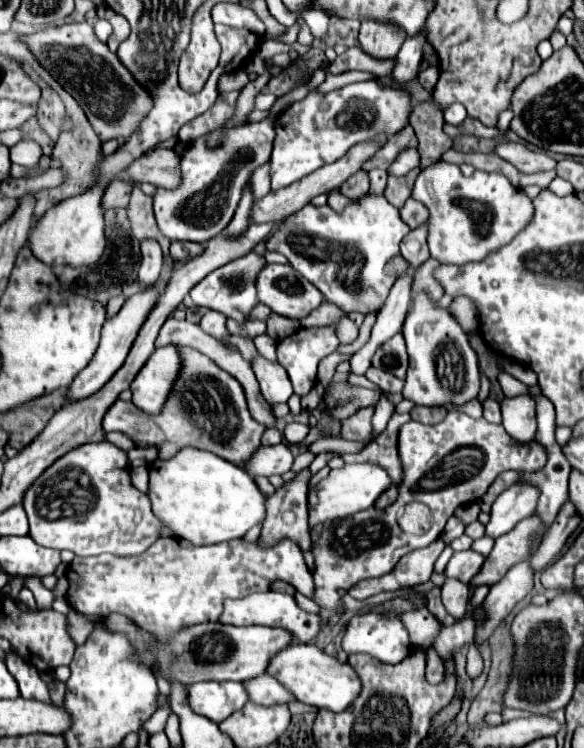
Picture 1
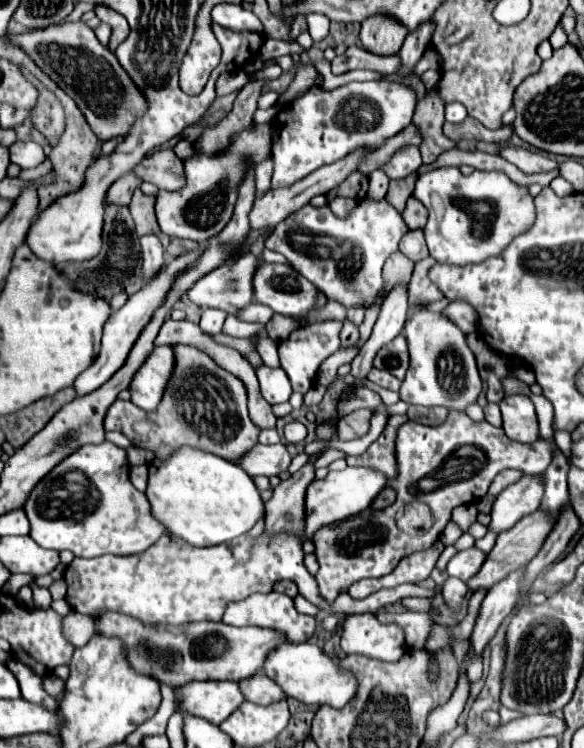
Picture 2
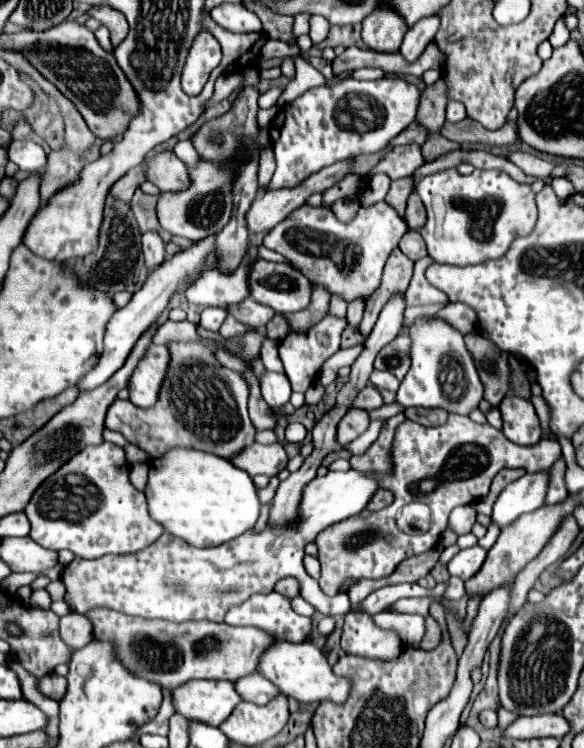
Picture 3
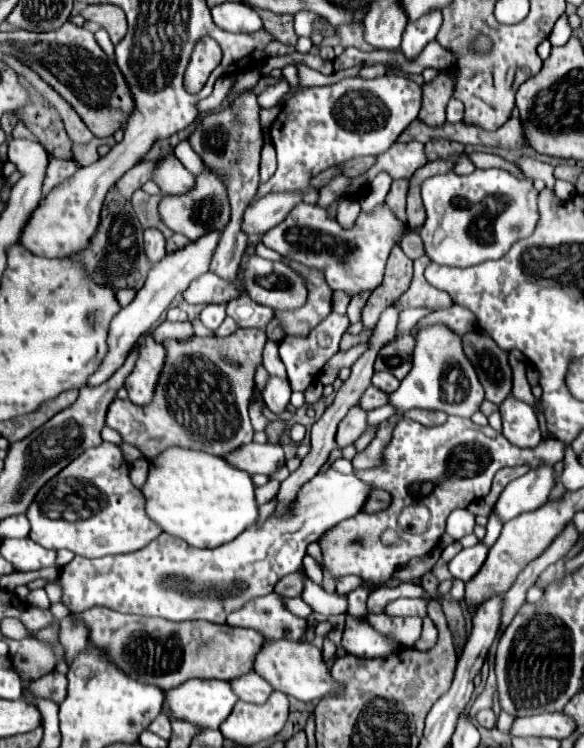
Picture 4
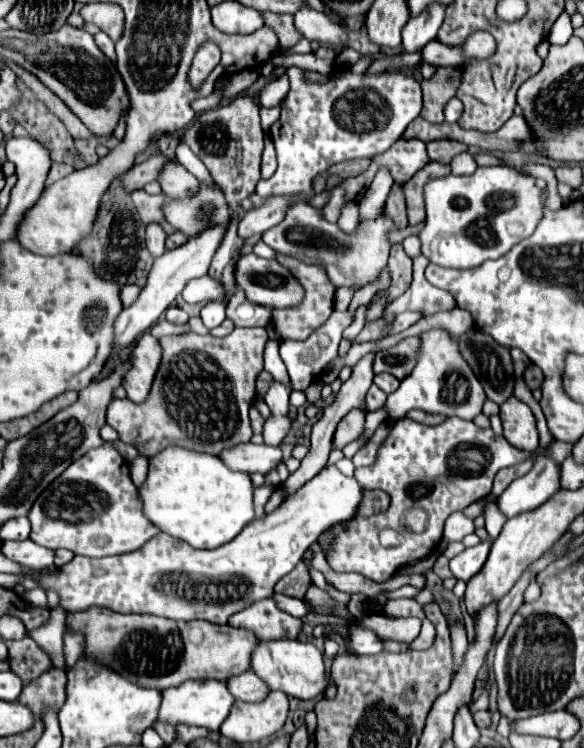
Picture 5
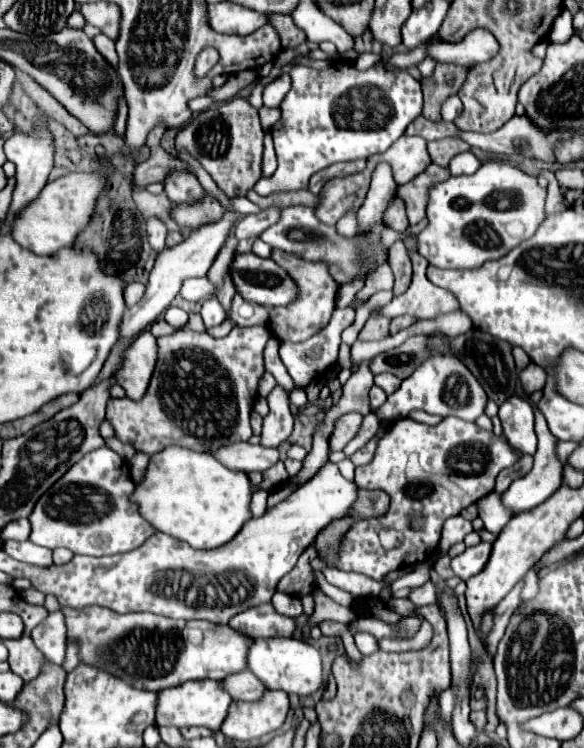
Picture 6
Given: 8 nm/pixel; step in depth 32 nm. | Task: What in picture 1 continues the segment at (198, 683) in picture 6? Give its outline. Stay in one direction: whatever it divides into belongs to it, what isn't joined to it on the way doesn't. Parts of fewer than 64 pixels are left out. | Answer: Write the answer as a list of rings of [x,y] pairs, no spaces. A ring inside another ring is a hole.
[[[236,682],[188,684],[186,694],[192,712],[206,716],[216,724],[226,720],[230,714],[234,714],[248,702],[248,694],[244,686]]]

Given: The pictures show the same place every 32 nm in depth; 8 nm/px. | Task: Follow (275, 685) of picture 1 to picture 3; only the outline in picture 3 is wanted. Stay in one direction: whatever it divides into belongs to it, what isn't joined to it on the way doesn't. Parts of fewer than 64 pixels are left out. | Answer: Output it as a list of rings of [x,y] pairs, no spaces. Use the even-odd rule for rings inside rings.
[[[254,672],[252,676],[244,676],[244,680],[238,680],[236,692],[240,692],[242,700],[254,702],[254,704],[266,704],[268,700],[272,700],[278,694],[276,686],[268,680],[264,680],[264,676],[260,672]]]

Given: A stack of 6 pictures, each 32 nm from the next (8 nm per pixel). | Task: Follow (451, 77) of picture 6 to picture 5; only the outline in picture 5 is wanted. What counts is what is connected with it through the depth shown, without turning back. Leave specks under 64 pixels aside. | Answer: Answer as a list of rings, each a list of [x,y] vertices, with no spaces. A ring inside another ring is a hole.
[[[438,66],[432,78],[422,80],[422,118],[432,123],[442,123],[444,106],[458,90],[460,80],[462,80],[460,66]]]

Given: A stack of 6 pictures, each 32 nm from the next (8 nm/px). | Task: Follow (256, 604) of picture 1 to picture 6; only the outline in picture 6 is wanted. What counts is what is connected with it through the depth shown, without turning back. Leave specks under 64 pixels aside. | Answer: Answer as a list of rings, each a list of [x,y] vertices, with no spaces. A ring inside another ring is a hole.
[[[260,604],[236,614],[230,620],[230,628],[244,632],[252,638],[270,638],[270,636],[292,636],[296,624],[292,618],[278,614],[272,604]]]

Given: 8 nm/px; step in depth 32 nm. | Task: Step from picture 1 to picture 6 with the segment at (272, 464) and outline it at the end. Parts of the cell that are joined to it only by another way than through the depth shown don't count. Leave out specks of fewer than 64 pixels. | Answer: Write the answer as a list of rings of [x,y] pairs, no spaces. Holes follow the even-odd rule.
[[[240,442],[240,444],[230,444],[230,446],[224,446],[224,448],[218,448],[214,452],[214,458],[220,460],[220,464],[224,464],[232,470],[264,472],[266,468],[270,468],[272,464],[278,462],[278,450]]]

